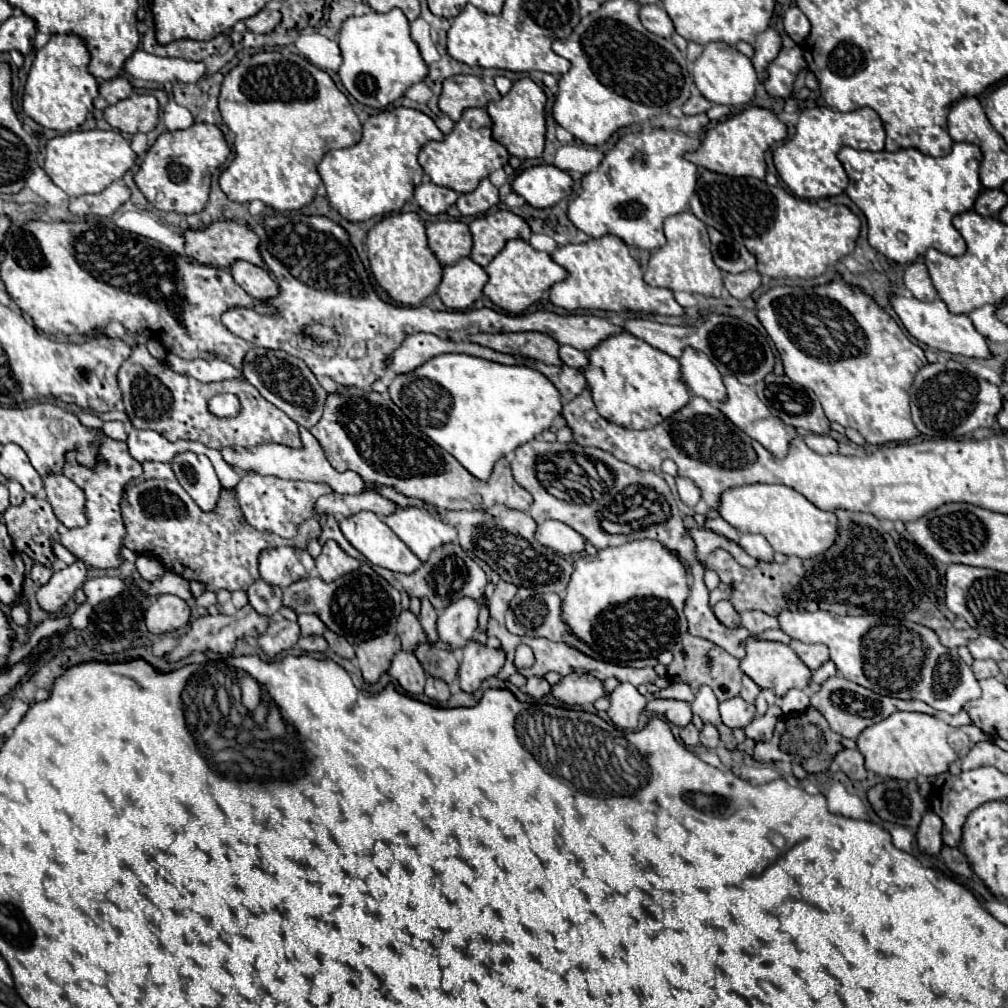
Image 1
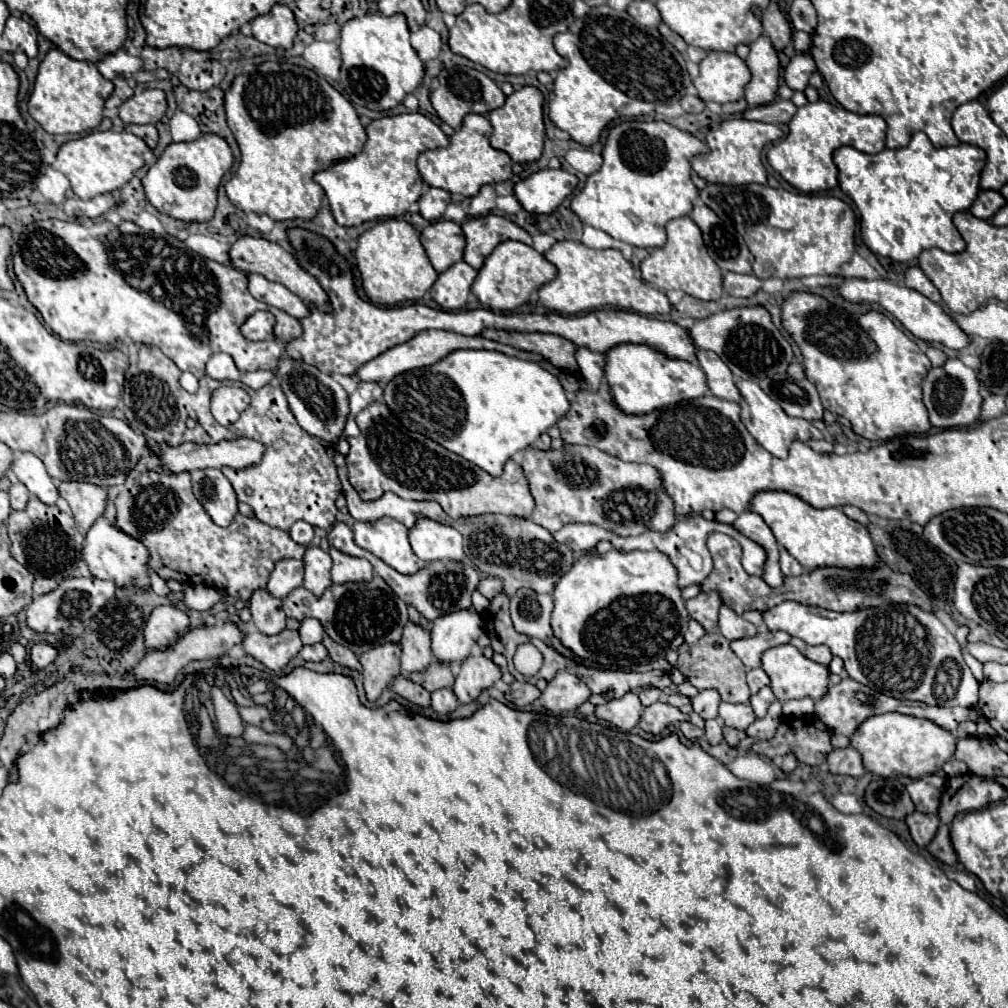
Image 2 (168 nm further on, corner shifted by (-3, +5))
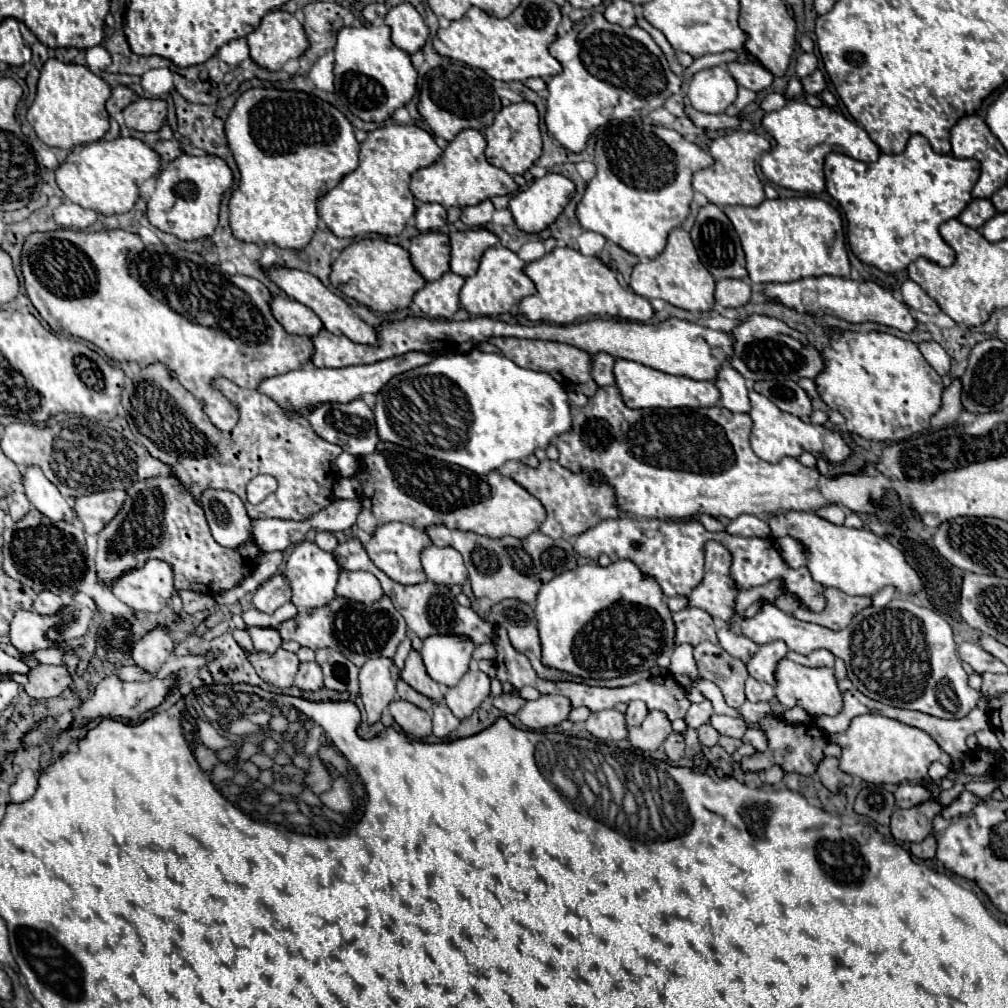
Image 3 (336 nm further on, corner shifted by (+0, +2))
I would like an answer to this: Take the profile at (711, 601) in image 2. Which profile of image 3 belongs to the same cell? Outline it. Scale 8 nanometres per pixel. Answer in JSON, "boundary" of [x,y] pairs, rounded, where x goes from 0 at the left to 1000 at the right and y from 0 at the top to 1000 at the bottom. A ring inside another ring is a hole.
{"boundary":[[[680,603],[676,607],[668,609],[668,617],[672,623],[670,637],[672,639],[695,639],[699,635],[711,639],[711,629],[709,629],[709,615],[695,603]]]}

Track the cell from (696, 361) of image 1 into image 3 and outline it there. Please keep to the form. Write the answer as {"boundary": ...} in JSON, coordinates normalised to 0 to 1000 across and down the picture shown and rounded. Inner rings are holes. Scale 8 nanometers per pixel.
{"boundary":[[[715,363],[711,367],[711,373],[707,381],[715,389],[715,401],[725,407],[725,409],[743,409],[743,395],[741,395],[741,385],[739,385],[739,375],[723,365]]]}

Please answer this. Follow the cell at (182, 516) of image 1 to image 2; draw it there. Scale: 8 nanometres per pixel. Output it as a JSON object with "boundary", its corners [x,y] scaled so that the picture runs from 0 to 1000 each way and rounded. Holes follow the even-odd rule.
{"boundary":[[[141,453],[137,463],[127,471],[123,485],[113,495],[115,503],[115,523],[129,533],[135,533],[135,537],[143,539],[149,547],[149,563],[167,572],[171,570],[173,576],[179,576],[183,580],[208,580],[216,586],[222,586],[224,590],[246,596],[254,584],[262,584],[266,578],[266,572],[272,564],[274,557],[280,555],[300,555],[304,543],[296,541],[288,535],[288,531],[280,525],[270,525],[258,517],[246,515],[242,511],[234,511],[232,519],[226,523],[216,523],[206,513],[198,497],[190,489],[190,479],[187,469],[171,469],[161,465],[159,457],[153,453]]]}

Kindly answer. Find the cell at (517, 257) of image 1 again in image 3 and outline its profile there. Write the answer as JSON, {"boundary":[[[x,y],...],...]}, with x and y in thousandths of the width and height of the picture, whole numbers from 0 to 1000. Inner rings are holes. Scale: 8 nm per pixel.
{"boundary":[[[491,244],[481,248],[477,260],[475,260],[475,268],[471,274],[461,278],[461,284],[457,286],[457,306],[461,306],[465,312],[471,313],[493,313],[493,312],[501,312],[507,308],[509,302],[513,302],[517,296],[525,294],[525,290],[529,290],[531,282],[529,278],[519,270],[521,260],[505,246],[501,244]]]}

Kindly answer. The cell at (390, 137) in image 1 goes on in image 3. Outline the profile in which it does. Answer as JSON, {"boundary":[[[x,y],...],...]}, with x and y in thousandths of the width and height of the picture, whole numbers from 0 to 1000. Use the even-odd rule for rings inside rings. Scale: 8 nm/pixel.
{"boundary":[[[388,123],[364,131],[362,141],[358,141],[354,169],[316,196],[316,216],[336,236],[352,236],[358,232],[394,234],[412,212],[412,194],[406,188],[408,173],[430,163],[438,151],[432,137],[412,123]]]}

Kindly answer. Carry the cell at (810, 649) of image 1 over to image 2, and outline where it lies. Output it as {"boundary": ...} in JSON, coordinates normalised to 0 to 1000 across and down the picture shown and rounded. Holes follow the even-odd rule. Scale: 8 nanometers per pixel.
{"boundary":[[[786,634],[784,636],[796,650],[800,650],[802,654],[810,656],[810,658],[815,658],[815,660],[821,660],[825,656],[825,648],[819,640],[802,640],[798,638],[796,634]]]}

